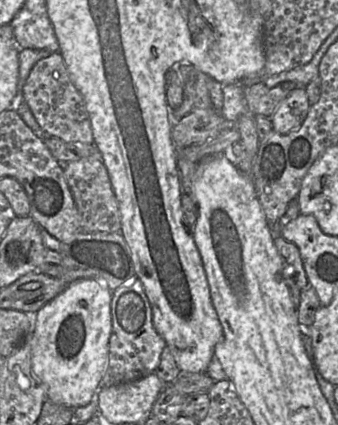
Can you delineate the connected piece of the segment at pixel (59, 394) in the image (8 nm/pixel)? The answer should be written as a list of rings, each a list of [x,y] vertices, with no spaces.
[[[87,278],[68,284],[55,298],[36,313],[32,336],[31,367],[33,373],[45,386],[46,399],[70,408],[87,405],[107,370],[109,361],[109,340],[112,332],[112,291],[104,282]]]

